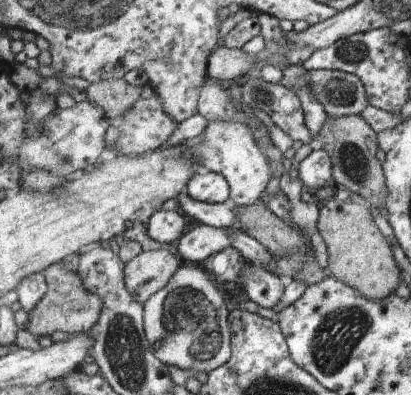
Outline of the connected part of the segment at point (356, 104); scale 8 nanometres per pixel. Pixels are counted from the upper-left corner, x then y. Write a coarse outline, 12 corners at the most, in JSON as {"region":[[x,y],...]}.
{"region":[[289,64],[281,84],[309,88],[331,118],[369,106],[356,74]]}

